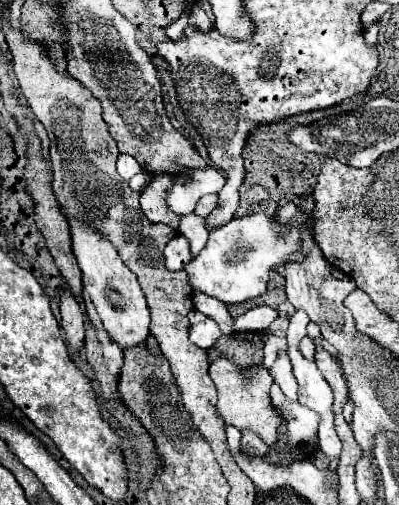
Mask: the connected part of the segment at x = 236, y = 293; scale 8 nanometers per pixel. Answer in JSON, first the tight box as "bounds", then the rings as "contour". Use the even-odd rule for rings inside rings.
{"bounds":[184,213,303,303],"contour":[[[265,213],[233,219],[209,233],[207,245],[184,267],[193,293],[211,295],[223,303],[245,303],[265,293],[267,273],[289,257],[303,257],[299,249],[299,231],[295,227],[279,227]]]}

